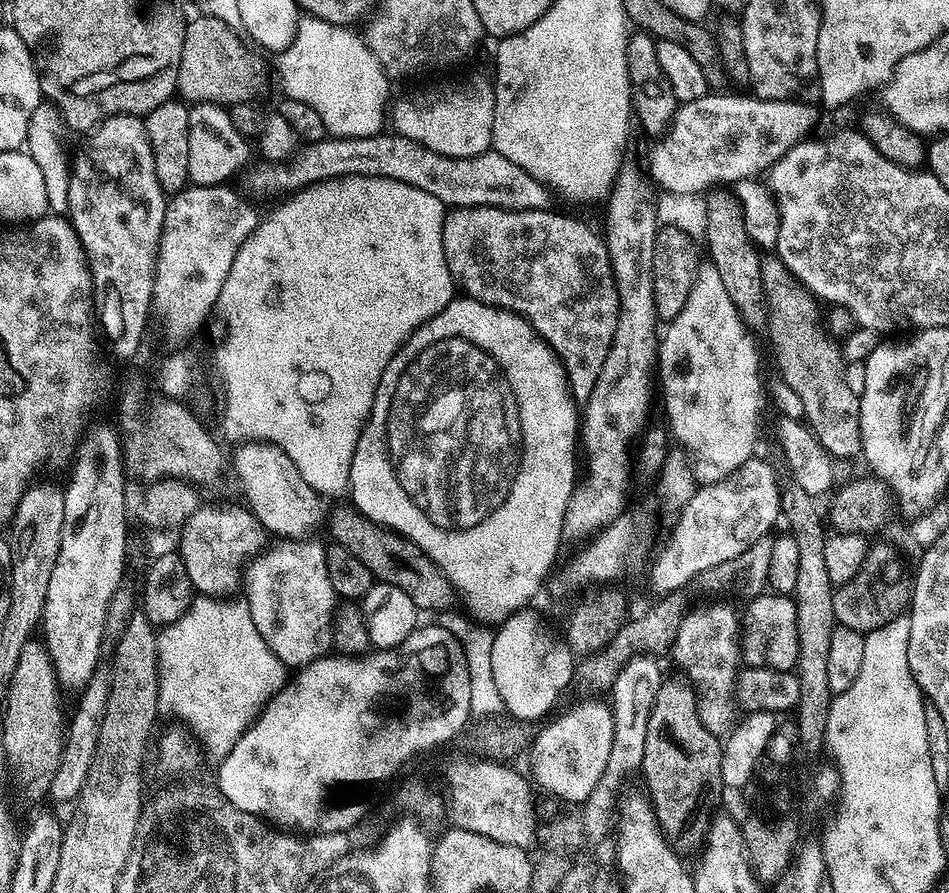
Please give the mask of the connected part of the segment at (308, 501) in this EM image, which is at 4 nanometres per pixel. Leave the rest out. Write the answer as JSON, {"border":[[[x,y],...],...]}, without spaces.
{"border":[[[248,442],[234,456],[234,472],[244,487],[246,506],[255,514],[267,531],[281,539],[305,541],[321,525],[325,525],[328,512],[324,510],[325,497],[321,496],[298,474],[285,452],[275,446],[265,446],[260,442]]]}

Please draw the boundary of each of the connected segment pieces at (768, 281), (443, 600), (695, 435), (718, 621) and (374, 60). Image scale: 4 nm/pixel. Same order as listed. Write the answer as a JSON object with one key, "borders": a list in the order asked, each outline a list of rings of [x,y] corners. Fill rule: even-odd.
{"borders":[[[[768,254],[761,259],[762,286],[766,290],[766,302],[768,303],[768,327],[766,334],[770,336],[772,348],[776,351],[776,364],[780,367],[780,380],[798,398],[802,398],[802,410],[804,420],[818,442],[829,456],[848,460],[851,456],[859,457],[862,452],[862,438],[860,437],[860,397],[855,396],[853,391],[846,386],[844,381],[844,366],[842,365],[842,354],[838,344],[831,335],[822,328],[818,328],[821,305],[815,296],[807,288],[792,277],[788,268],[775,254]]],[[[345,506],[336,513],[332,512],[328,528],[332,530],[331,539],[335,543],[341,544],[343,548],[350,550],[350,554],[354,554],[354,558],[360,559],[366,565],[366,570],[370,570],[370,574],[379,583],[398,586],[398,590],[404,591],[421,613],[443,614],[458,600],[456,587],[452,585],[450,578],[446,578],[444,571],[424,551],[414,546],[414,542],[370,522],[355,508]]],[[[711,266],[705,267],[697,277],[686,300],[686,306],[673,320],[667,321],[662,339],[658,344],[658,368],[660,364],[660,384],[664,387],[664,412],[668,415],[667,431],[681,444],[683,455],[690,465],[690,472],[701,485],[719,484],[736,475],[746,461],[753,459],[756,448],[756,423],[760,420],[760,358],[756,354],[756,346],[752,342],[750,330],[745,327],[734,302],[730,302],[730,294],[726,294],[726,286],[722,286],[722,278],[718,278],[718,270]]],[[[716,600],[713,604],[689,607],[680,619],[676,641],[670,649],[682,667],[688,668],[687,679],[696,690],[700,717],[717,738],[727,738],[738,723],[738,677],[742,672],[742,616],[728,604]]],[[[301,15],[297,22],[300,33],[300,48],[288,48],[279,53],[276,68],[280,71],[280,84],[284,87],[283,95],[290,100],[306,102],[306,106],[314,106],[326,122],[328,136],[343,138],[346,136],[379,136],[383,124],[386,124],[386,105],[389,103],[388,83],[390,77],[378,58],[372,53],[367,39],[360,36],[351,27],[343,24],[322,22],[316,16]]]]}

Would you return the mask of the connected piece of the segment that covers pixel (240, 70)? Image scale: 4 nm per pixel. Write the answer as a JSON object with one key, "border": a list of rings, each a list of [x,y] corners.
{"border":[[[199,14],[184,26],[182,58],[178,62],[177,93],[192,104],[231,106],[259,97],[264,88],[264,68],[260,60],[240,41],[241,33],[218,18]]]}

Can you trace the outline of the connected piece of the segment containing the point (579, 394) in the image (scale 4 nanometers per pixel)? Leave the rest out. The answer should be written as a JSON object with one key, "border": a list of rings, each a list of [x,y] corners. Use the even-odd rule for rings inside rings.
{"border":[[[454,208],[444,217],[442,226],[442,250],[446,254],[446,266],[452,275],[453,285],[463,295],[480,300],[495,308],[505,308],[507,312],[514,312],[523,316],[536,335],[552,348],[552,352],[564,366],[564,374],[568,379],[568,389],[572,392],[573,400],[586,402],[594,394],[594,386],[598,386],[598,376],[602,374],[602,366],[606,363],[606,354],[610,354],[610,346],[614,338],[614,330],[618,330],[618,314],[620,313],[620,298],[612,259],[608,253],[608,245],[596,232],[591,232],[580,220],[572,216],[563,216],[557,210],[506,210],[505,208]]]}

